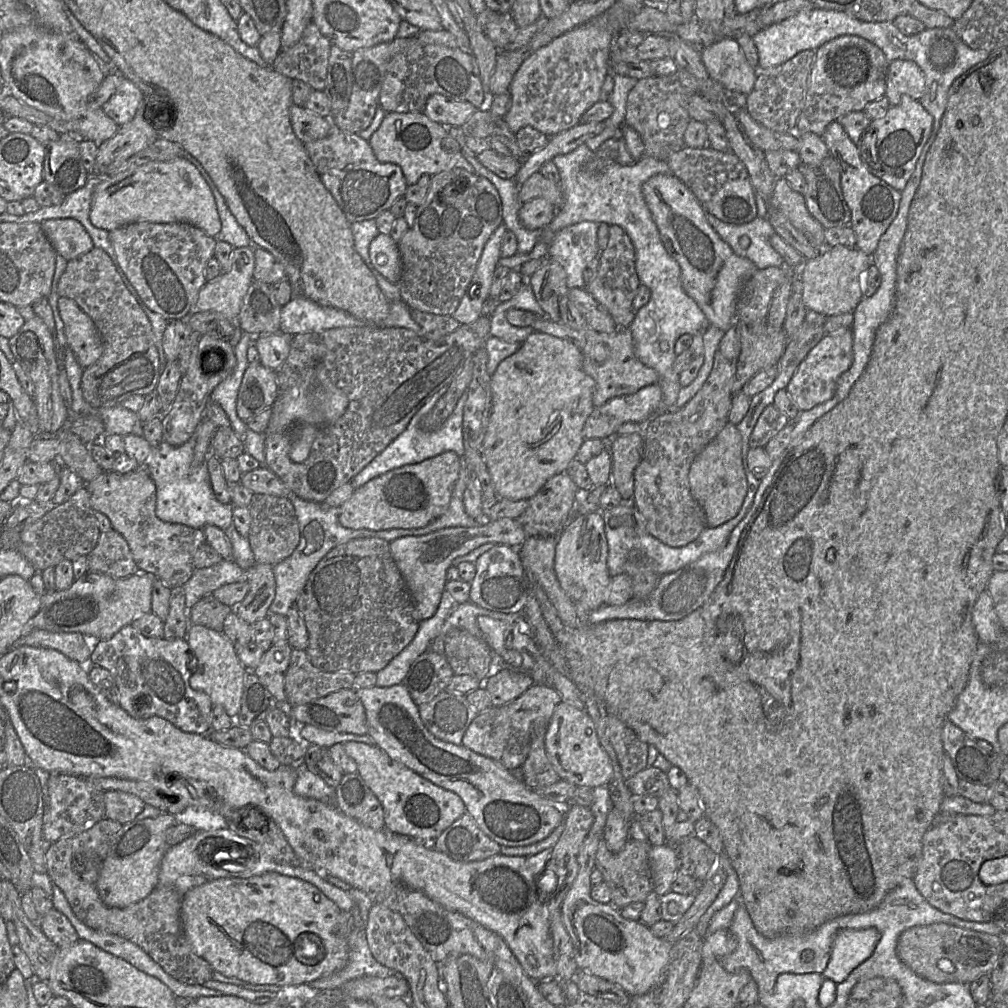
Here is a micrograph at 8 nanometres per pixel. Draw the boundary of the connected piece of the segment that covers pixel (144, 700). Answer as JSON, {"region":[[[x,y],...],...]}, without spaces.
{"region":[[[131,624],[122,627],[108,640],[96,642],[90,665],[107,669],[119,691],[119,705],[137,719],[163,718],[183,732],[207,735],[211,729],[213,704],[209,696],[191,688],[189,679],[197,660],[186,638],[146,637]]]}

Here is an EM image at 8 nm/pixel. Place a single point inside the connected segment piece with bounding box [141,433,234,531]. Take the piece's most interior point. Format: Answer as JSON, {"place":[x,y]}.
{"place":[184,495]}

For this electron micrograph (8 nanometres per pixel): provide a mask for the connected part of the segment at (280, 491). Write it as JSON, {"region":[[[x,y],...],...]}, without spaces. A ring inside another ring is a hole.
{"region":[[[260,466],[255,470],[244,473],[240,482],[254,494],[288,498],[292,493],[292,490],[266,466]]]}

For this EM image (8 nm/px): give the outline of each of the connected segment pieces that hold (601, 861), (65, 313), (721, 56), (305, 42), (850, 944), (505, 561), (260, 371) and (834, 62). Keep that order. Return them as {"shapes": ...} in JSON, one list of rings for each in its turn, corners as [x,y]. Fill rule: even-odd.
{"shapes":[[[[628,838],[624,847],[619,852],[610,851],[604,839],[599,843],[595,859],[595,868],[603,875],[603,881],[611,890],[611,903],[617,909],[634,903],[643,902],[652,892],[652,878],[648,854],[651,849],[648,841],[638,841]]],[[[58,298],[58,310],[64,323],[67,343],[83,368],[93,365],[103,353],[103,341],[94,324],[75,301]]],[[[733,37],[720,38],[701,50],[702,61],[711,76],[726,91],[748,94],[758,68],[753,68]]],[[[311,21],[297,43],[286,49],[281,48],[271,67],[283,76],[301,80],[313,90],[323,91],[326,86],[331,45],[330,40],[325,37],[318,26]]],[[[874,927],[845,929],[837,933],[831,958],[823,970],[826,980],[836,984],[845,980],[854,968],[873,953],[878,940],[879,933]]],[[[486,543],[455,558],[452,566],[458,566],[462,562],[474,563],[476,567],[475,576],[470,583],[469,601],[490,611],[522,613],[529,597],[529,590],[526,570],[518,548]]],[[[249,363],[238,391],[236,412],[248,422],[262,411],[272,408],[278,396],[275,371],[261,364]]],[[[842,35],[821,45],[815,50],[815,59],[807,78],[805,96],[795,126],[795,133],[800,136],[806,132],[813,132],[822,136],[832,121],[837,121],[849,112],[862,111],[869,102],[883,97],[888,64],[889,61],[879,47],[859,36]]]]}

